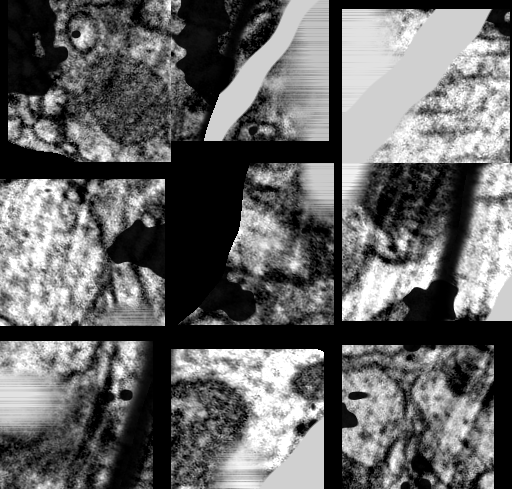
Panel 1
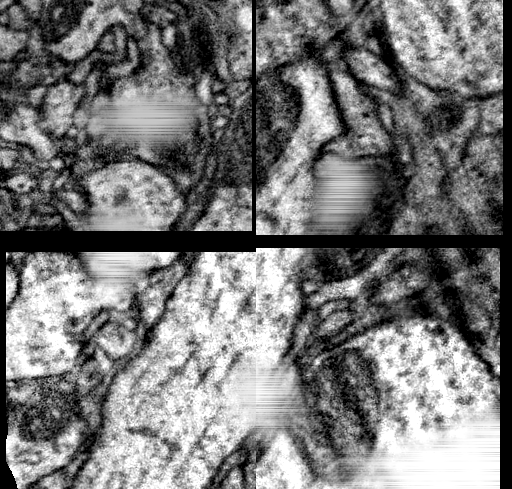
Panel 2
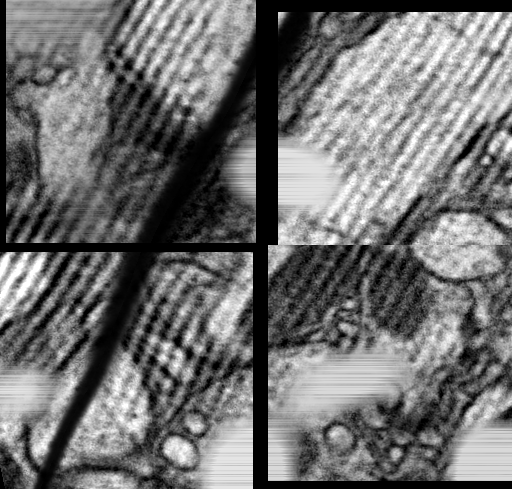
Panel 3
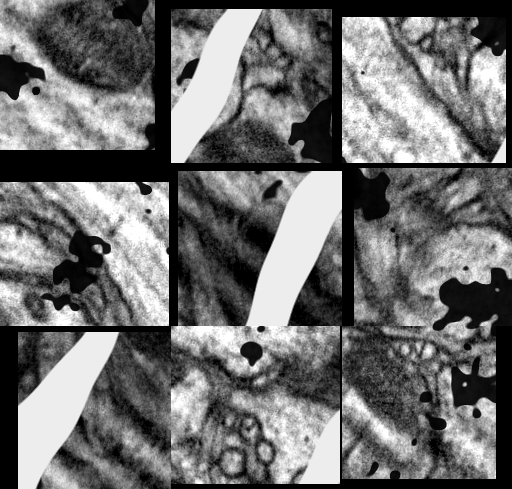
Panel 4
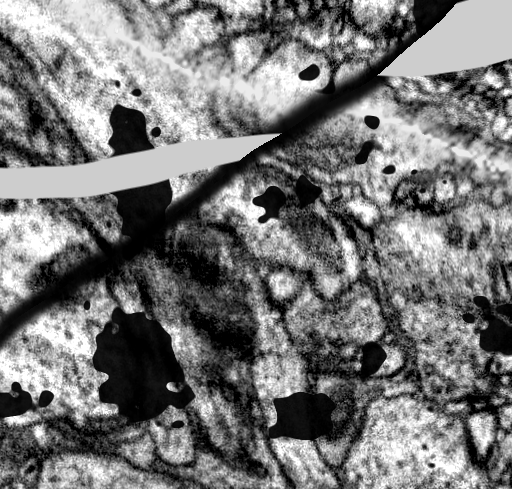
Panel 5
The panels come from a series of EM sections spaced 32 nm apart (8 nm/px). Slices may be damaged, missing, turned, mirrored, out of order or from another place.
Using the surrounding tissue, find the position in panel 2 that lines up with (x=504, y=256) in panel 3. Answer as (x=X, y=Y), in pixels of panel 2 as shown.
(x=78, y=191)

